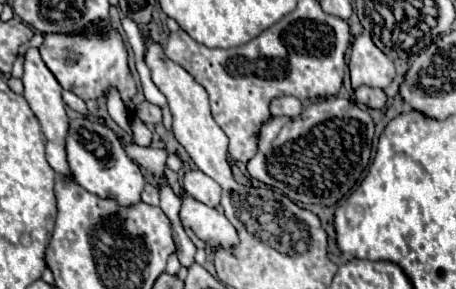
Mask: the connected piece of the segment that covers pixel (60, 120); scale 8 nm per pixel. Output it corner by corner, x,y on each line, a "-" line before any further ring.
30,48
26,52
26,60
24,60
24,98
28,100
32,112
36,114
43,135
46,139
46,158
48,164
66,178
72,178
70,174
70,166
66,166
66,137
69,130
69,117
64,110
64,102
62,102
62,86
58,84
58,80
54,78
54,74
46,68
46,64
40,58
40,52
36,48

